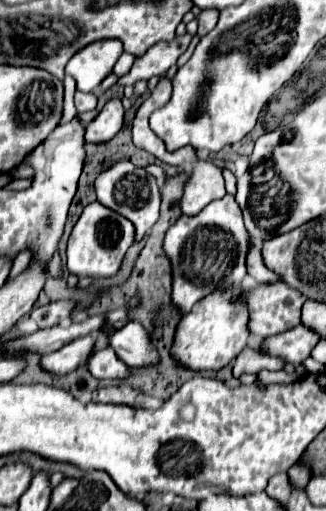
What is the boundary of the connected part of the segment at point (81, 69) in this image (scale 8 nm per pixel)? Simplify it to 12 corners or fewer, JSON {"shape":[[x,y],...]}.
{"shape":[[96,40],[66,66],[78,90],[92,92],[112,72],[124,46]]}

